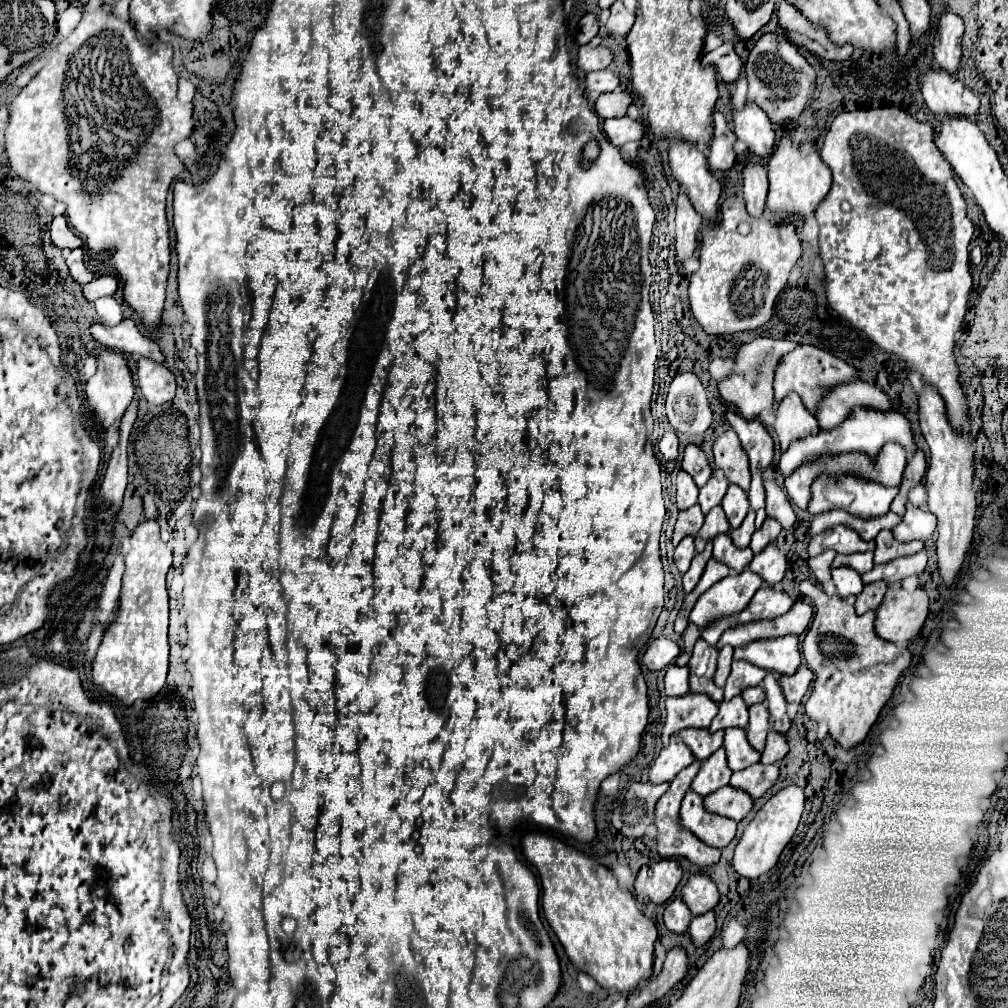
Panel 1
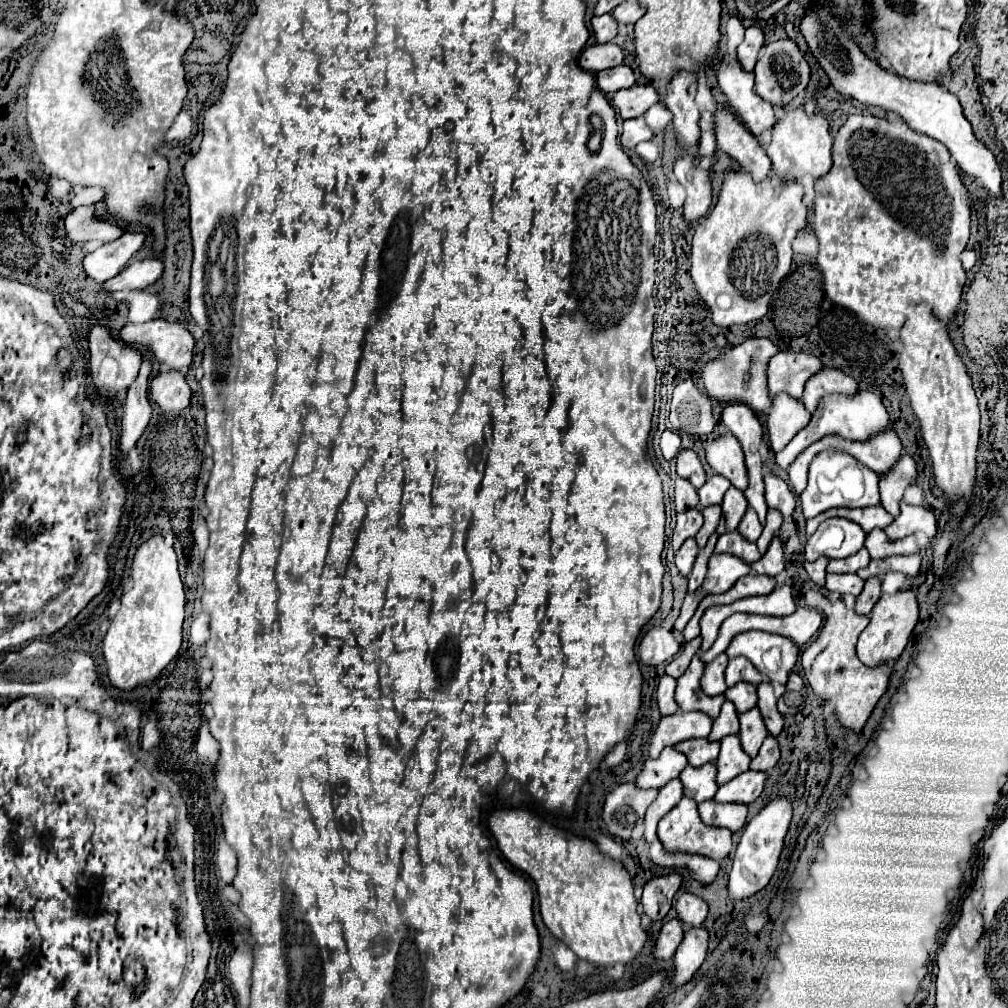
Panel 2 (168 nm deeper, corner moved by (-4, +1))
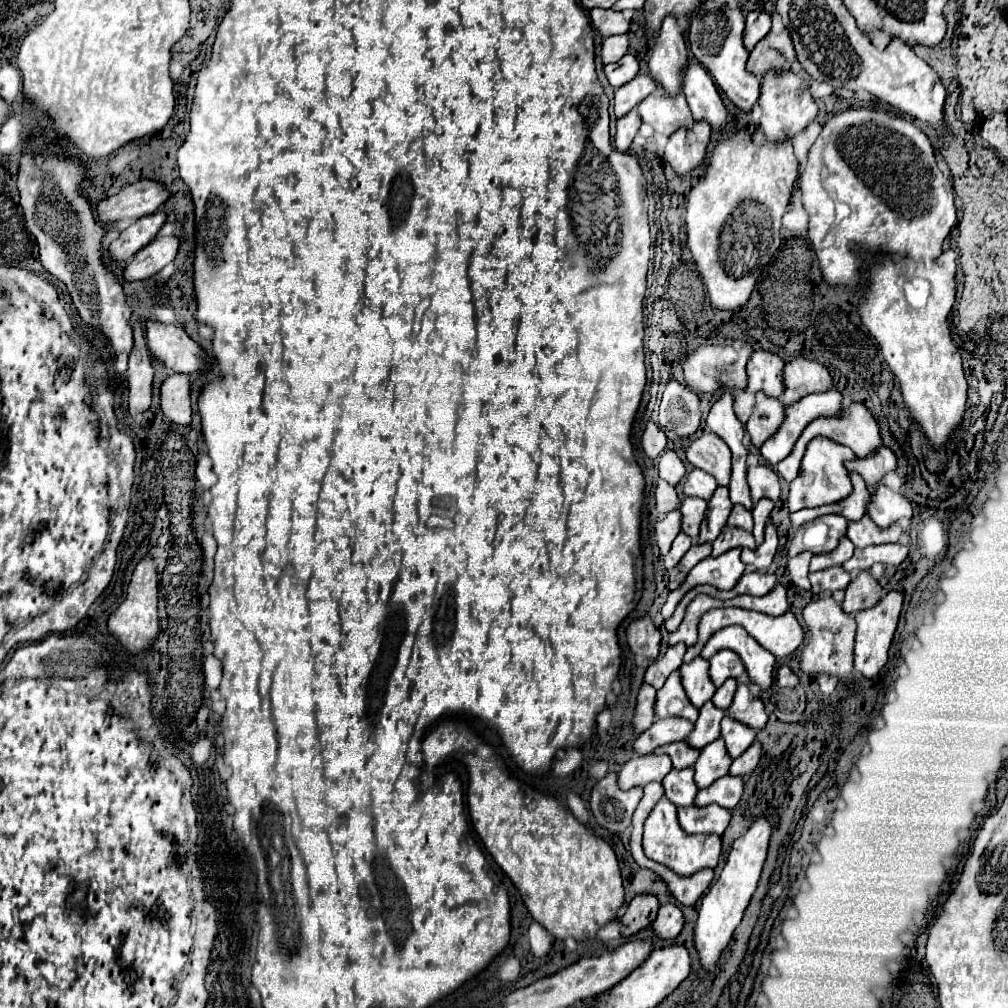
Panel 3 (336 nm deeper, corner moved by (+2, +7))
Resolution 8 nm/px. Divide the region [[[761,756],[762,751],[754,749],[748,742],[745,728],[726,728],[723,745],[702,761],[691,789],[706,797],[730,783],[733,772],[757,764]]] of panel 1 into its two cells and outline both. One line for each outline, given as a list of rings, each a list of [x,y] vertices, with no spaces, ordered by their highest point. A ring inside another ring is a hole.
[[[726,728],[723,745],[729,768],[733,772],[757,764],[762,756],[762,751],[754,749],[748,742],[745,728]]]
[[[724,745],[720,746],[716,752],[713,752],[707,760],[702,761],[700,771],[692,781],[691,789],[700,796],[708,796],[709,793],[722,788],[728,783],[733,770],[729,768]]]

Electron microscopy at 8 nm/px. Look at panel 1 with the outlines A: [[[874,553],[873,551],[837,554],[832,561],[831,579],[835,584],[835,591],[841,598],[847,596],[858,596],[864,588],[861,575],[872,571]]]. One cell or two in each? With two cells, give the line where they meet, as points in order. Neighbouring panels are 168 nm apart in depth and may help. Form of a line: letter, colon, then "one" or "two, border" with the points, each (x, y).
A: two, border (833, 569), (843, 565), (851, 567), (861, 574)

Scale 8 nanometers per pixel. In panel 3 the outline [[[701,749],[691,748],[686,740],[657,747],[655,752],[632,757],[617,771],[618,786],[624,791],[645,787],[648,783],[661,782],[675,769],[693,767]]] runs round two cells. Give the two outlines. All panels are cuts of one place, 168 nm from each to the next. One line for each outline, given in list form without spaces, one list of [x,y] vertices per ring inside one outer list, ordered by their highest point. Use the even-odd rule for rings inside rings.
[[[686,740],[669,743],[657,747],[656,754],[665,754],[670,756],[672,766],[675,769],[686,769],[686,767],[693,767],[694,763],[699,757],[701,749],[691,748]]]
[[[656,752],[647,755],[637,754],[619,767],[618,786],[624,791],[633,787],[643,788],[648,783],[661,782],[672,768],[670,756]]]

